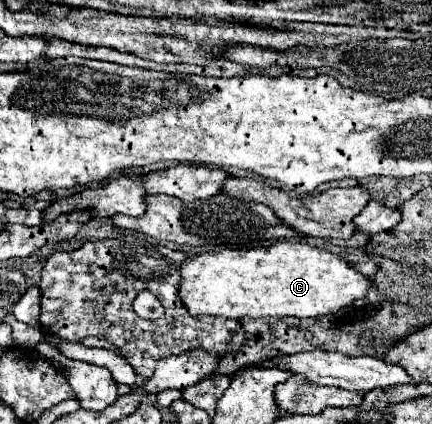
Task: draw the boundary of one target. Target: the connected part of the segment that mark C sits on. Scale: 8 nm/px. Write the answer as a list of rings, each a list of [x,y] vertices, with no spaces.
[[[278,241],[272,247],[260,247],[260,249],[222,249],[222,251],[208,251],[208,253],[200,253],[194,255],[190,259],[186,259],[186,263],[182,263],[180,267],[180,285],[178,285],[178,297],[182,301],[182,305],[188,309],[190,315],[220,315],[226,319],[260,319],[260,317],[320,317],[320,315],[330,315],[340,311],[342,307],[350,305],[356,299],[366,297],[368,289],[370,289],[370,279],[360,275],[358,271],[354,271],[354,267],[350,267],[342,257],[332,255],[328,251],[304,245],[304,243],[290,243],[290,241]]]

